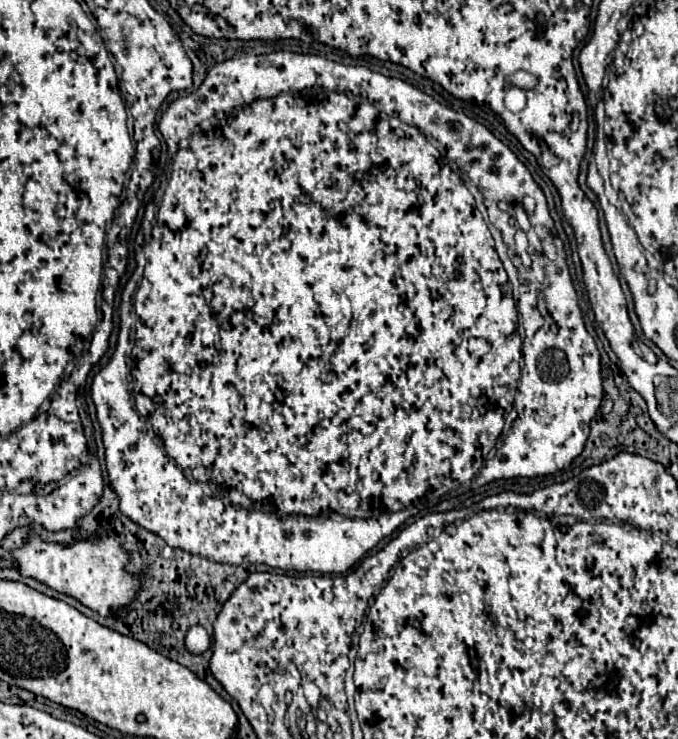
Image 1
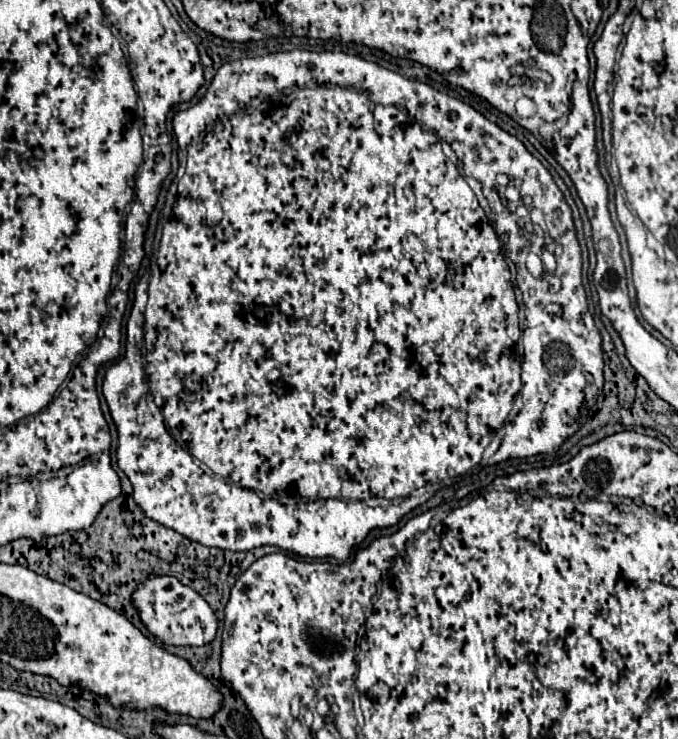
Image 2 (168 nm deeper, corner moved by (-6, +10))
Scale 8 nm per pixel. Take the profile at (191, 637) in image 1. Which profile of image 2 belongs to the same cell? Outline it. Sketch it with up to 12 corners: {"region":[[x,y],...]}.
{"region":[[149,573],[131,601],[163,645],[203,646],[217,617],[197,591]]}

